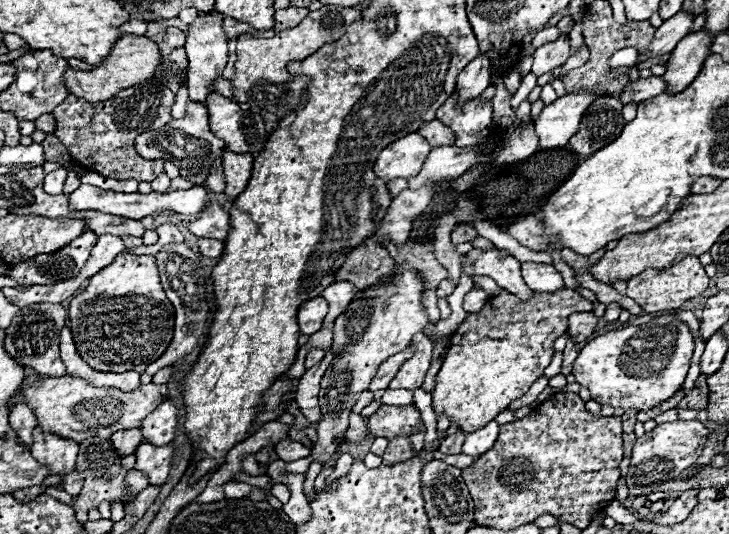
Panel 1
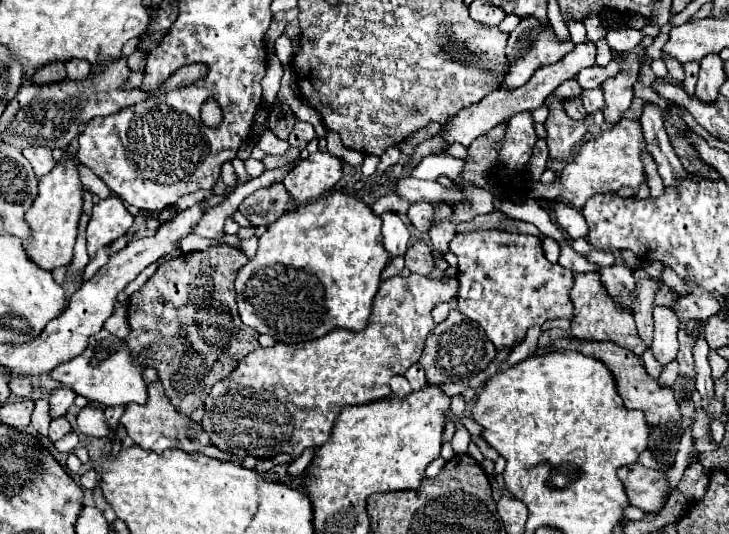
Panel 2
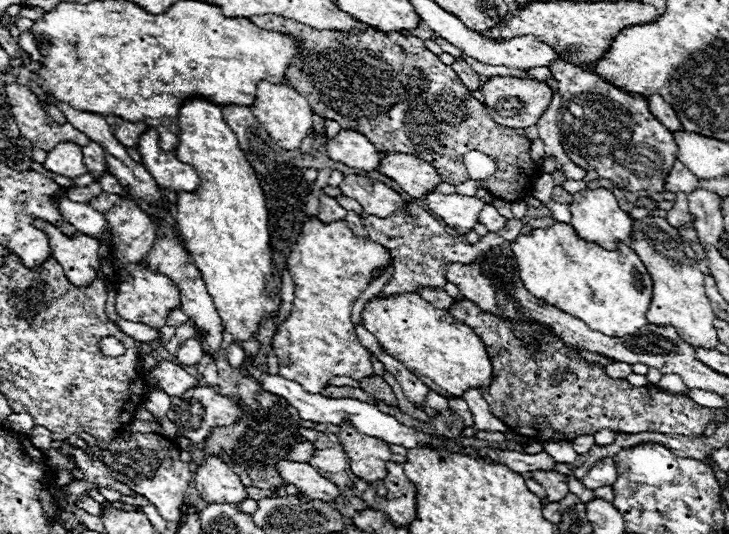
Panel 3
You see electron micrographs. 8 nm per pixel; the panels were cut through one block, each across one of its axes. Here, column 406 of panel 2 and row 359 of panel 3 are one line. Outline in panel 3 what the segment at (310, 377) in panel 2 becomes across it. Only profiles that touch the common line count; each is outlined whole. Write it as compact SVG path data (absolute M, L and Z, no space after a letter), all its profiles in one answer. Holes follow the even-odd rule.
M314 216L302 226L298 242L292 254L288 256L288 270L294 280L294 308L290 310L290 316L282 322L272 340L274 354L278 358L278 374L282 378L290 378L298 382L306 392L318 394L334 376L348 376L354 380L362 380L372 374L370 356L366 348L358 342L356 330L350 322L350 310L356 298L362 294L362 290L370 284L372 270L388 262L390 256L386 248L376 242L370 242L368 238L354 236L346 220L324 224Z

